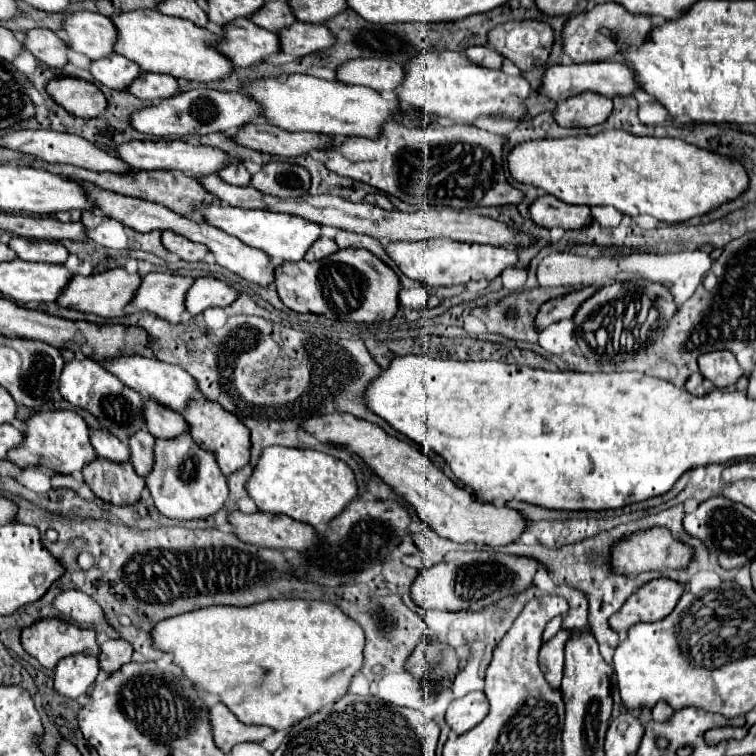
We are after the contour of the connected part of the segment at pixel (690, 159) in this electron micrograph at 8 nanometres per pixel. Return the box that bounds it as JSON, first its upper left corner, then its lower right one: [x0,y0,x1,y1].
[507,130,747,222]

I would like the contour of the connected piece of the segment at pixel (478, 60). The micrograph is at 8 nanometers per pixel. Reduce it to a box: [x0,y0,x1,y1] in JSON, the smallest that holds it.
[465,46,503,70]

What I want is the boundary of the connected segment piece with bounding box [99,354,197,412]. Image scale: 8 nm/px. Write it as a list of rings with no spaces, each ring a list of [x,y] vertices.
[[[115,356],[111,360],[103,360],[99,362],[107,372],[111,372],[113,376],[117,376],[125,386],[133,388],[135,392],[139,392],[141,396],[145,396],[145,400],[157,400],[159,404],[165,404],[167,408],[173,408],[175,412],[183,412],[187,400],[193,398],[193,392],[197,390],[195,380],[179,366],[161,362],[153,356]]]

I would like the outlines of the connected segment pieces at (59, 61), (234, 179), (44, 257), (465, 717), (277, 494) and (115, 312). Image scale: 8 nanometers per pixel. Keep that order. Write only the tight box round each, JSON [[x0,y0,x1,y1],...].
[[23,28,67,68],[217,160,251,186],[9,236,69,264],[445,692,489,734],[245,446,357,532],[57,268,141,318]]

